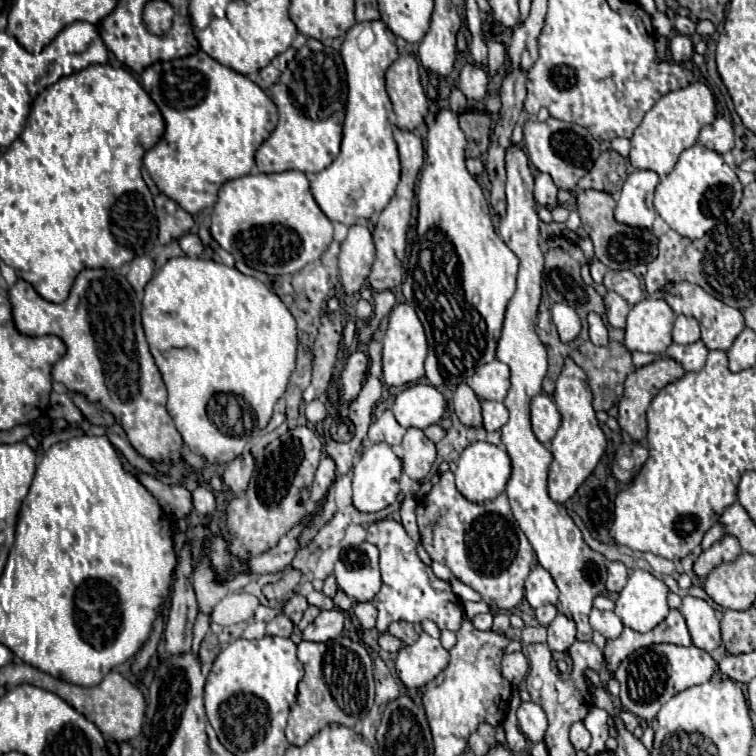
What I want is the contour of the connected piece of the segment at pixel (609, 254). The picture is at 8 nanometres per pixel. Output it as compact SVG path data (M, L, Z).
M580 190L576 194L576 208L582 220L582 228L586 230L588 238L594 242L594 256L608 268L612 270L632 270L636 264L648 264L652 258L656 258L658 250L658 238L654 232L646 230L636 230L624 224L618 224L612 216L616 202L612 200L610 194L598 192L598 190Z

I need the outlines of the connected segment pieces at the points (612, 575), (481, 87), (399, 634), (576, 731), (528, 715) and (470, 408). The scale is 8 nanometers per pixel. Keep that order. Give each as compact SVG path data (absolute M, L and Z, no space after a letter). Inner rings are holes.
M608 562L606 592L620 592L628 580L628 568L622 562Z
M466 64L460 70L458 78L458 88L468 100L484 100L488 94L488 74L482 66L478 64Z
M392 622L388 632L392 636L396 636L398 640L402 640L404 644L410 644L414 640L414 634L422 634L422 626L420 624L408 624L408 622Z
M582 722L572 724L572 728L570 728L570 742L572 742L572 746L576 750L588 750L588 746L590 746L590 734L584 728Z
M522 702L518 708L518 726L530 742L540 742L546 734L548 720L540 706L534 702Z
M460 384L454 392L454 412L466 428L482 428L480 400L468 384Z

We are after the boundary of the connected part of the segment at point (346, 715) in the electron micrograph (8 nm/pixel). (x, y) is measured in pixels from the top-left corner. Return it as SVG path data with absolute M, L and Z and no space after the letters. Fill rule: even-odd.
M346 636L322 644L302 640L298 644L298 660L304 664L306 674L298 684L297 698L290 708L288 728L285 729L291 745L303 746L320 728L332 722L352 728L356 722L366 718L374 704L374 664L362 644L352 642Z

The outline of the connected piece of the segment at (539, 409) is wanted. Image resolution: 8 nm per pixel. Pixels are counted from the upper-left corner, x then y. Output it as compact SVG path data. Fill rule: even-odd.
M548 394L532 398L532 430L542 444L548 444L560 426L560 412Z

